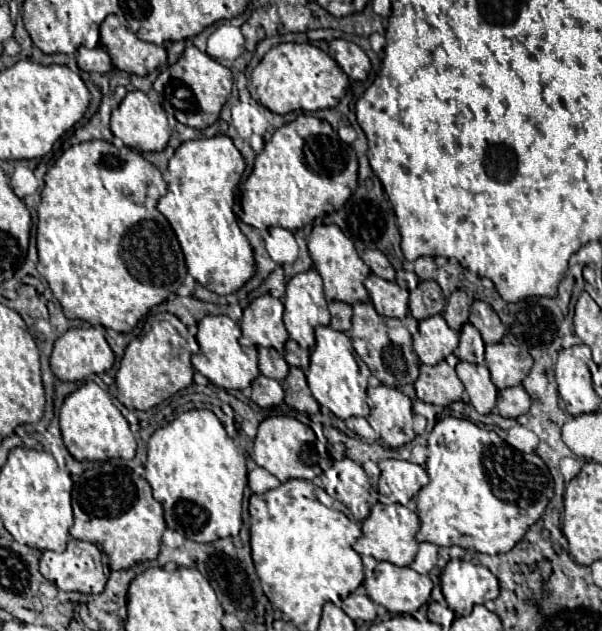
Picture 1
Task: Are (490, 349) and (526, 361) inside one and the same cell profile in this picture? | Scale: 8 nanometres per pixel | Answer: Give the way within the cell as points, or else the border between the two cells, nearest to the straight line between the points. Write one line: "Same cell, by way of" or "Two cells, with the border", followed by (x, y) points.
Same cell, by way of (507, 362)

